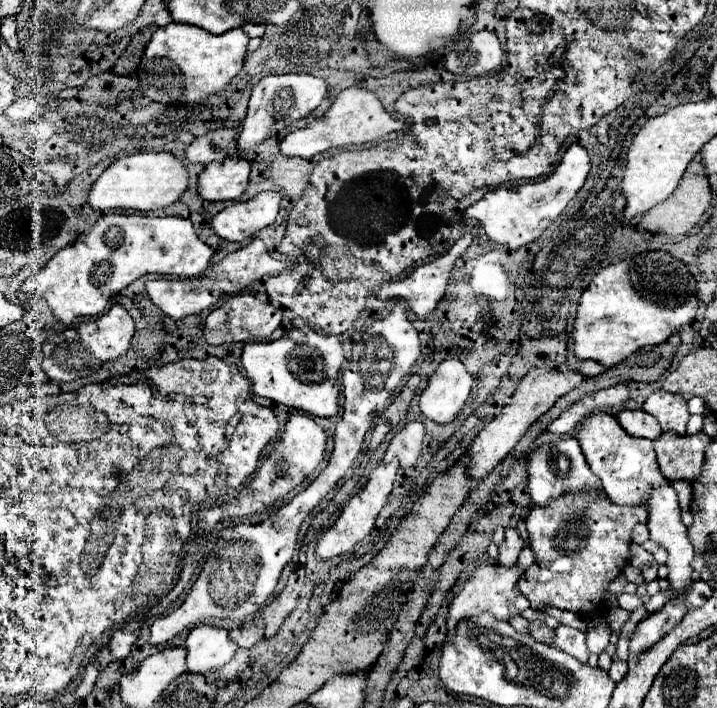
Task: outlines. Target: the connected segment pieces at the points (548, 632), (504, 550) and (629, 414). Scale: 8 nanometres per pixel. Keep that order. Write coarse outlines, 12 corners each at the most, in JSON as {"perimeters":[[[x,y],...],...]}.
{"perimeters":[[[530,620],[528,632],[536,642],[554,642],[554,630],[542,620]],[[506,528],[498,546],[498,564],[512,566],[524,542],[518,530]],[[620,410],[620,426],[632,436],[656,440],[660,424],[644,410]]]}

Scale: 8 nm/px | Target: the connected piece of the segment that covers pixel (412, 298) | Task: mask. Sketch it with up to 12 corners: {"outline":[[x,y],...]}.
{"outline":[[472,236],[376,290],[380,300],[406,300],[418,318],[442,300],[456,258]]}

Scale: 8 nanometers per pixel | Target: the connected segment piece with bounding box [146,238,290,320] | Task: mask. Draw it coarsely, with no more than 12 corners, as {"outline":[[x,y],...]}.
{"outline":[[260,238],[208,274],[148,280],[150,300],[170,318],[200,314],[266,274],[274,260]]}

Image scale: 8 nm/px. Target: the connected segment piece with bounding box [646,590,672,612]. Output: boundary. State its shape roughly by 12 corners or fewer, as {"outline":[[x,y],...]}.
{"outline":[[672,590],[658,592],[646,604],[648,612],[660,610],[672,596]]}

